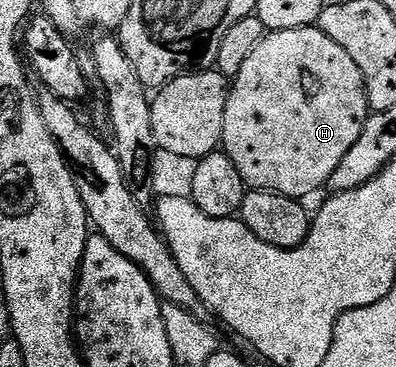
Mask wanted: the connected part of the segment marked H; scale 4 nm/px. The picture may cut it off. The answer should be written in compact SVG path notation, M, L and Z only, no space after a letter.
M319 26L270 31L265 34L262 41L258 41L254 53L250 53L250 57L246 57L242 69L231 80L226 101L222 150L225 155L230 157L230 161L234 161L234 169L238 169L238 173L242 173L245 188L253 191L277 191L280 195L304 201L307 200L307 195L314 194L319 187L323 188L327 184L330 173L334 173L334 169L338 169L342 157L346 157L346 153L350 153L350 149L354 149L354 141L358 141L358 137L362 137L362 129L366 125L369 114L368 94L364 88L362 73L358 69L358 65L354 65L350 53L346 53L346 49L342 49L342 45L338 45L338 41L330 41L330 37L326 37L326 33L322 33Z

